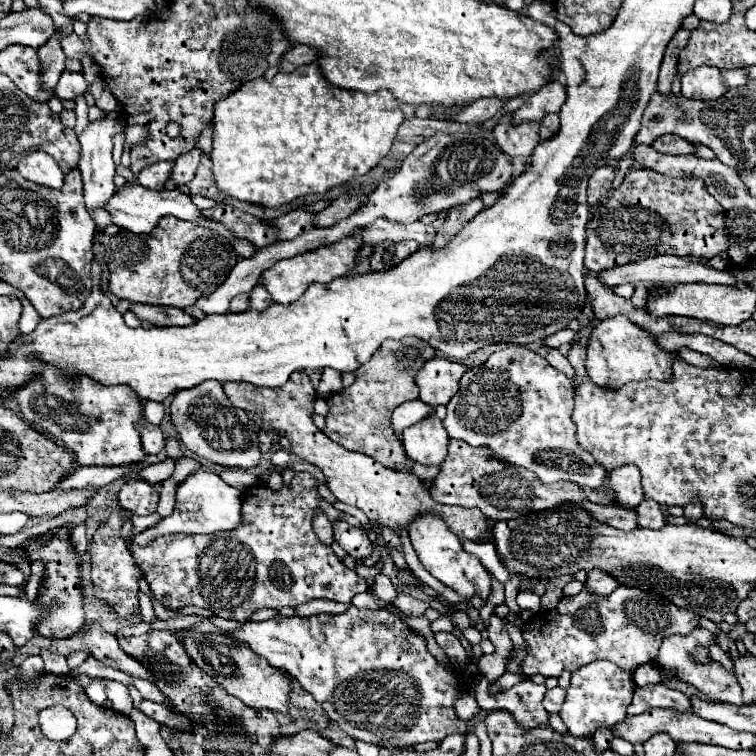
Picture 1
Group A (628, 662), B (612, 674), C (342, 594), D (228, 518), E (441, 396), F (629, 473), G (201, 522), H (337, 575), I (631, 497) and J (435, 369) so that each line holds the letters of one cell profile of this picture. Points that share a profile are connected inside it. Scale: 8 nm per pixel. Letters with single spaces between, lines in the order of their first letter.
A
B
C H
D G
E J
F I

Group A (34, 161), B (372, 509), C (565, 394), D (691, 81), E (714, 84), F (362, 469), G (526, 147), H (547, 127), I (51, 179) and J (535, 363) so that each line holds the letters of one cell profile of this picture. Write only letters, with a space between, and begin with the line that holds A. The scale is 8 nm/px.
A I
B F
C J
D E
G
H

